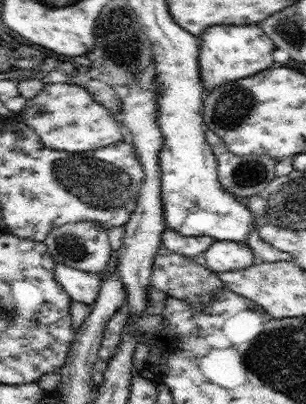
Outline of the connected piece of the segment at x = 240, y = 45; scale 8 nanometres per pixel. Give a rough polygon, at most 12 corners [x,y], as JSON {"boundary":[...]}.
{"boundary":[[217,25],[200,38],[205,94],[273,67],[255,25]]}

